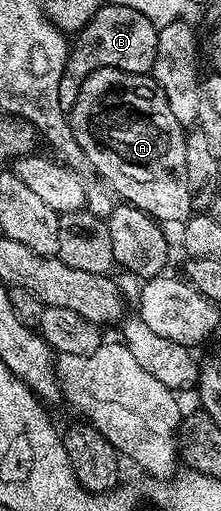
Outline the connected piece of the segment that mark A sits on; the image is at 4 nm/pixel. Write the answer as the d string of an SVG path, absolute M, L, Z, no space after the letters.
M98 68L90 72L78 92L78 100L74 100L70 108L70 121L82 152L86 152L89 167L105 178L101 179L117 199L129 206L137 206L161 224L183 224L192 217L194 207L186 180L186 130L174 120L174 112L170 112L162 88L158 88L152 77L118 68Z

